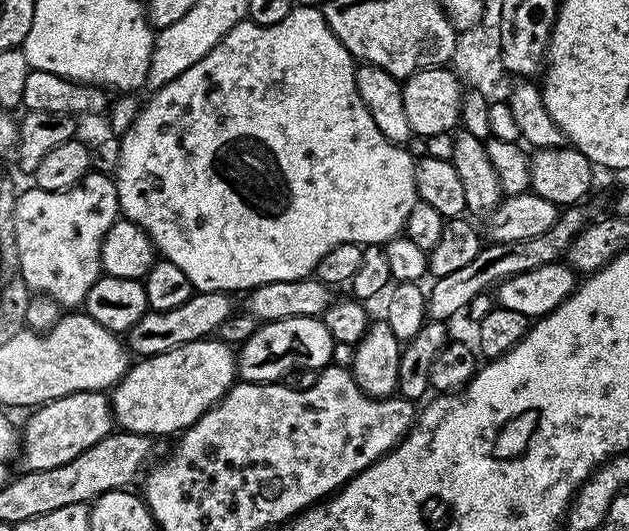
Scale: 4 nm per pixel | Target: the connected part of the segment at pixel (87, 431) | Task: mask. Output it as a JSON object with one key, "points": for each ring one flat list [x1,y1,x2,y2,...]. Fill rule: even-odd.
{"points":[[84,390,68,394,62,398,56,398,53,402,42,402,32,411,33,414,25,422,25,430,20,431,19,446,22,467,25,470,46,470,47,468,59,468,59,464,67,464,67,460,75,460,87,448,99,444,114,429,115,419,110,399,99,390]]}

